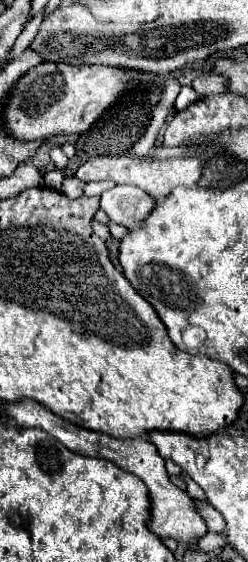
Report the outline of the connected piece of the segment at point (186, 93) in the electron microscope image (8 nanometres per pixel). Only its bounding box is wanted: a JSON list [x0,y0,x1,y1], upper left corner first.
[175,86,198,111]

